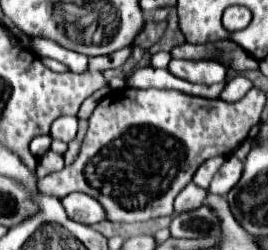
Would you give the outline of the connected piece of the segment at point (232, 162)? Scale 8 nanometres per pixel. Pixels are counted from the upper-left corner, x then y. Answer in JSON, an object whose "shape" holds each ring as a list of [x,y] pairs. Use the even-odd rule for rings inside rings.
{"shape":[[[229,157],[219,169],[219,173],[213,177],[209,191],[215,195],[227,195],[231,187],[235,187],[237,181],[241,179],[241,173],[243,173],[243,163],[235,157]]]}

